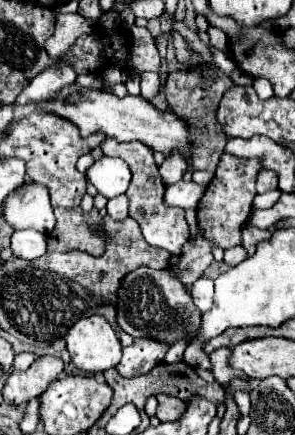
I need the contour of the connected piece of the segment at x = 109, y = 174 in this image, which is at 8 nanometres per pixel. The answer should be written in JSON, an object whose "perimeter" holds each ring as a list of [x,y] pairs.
{"perimeter":[[[102,157],[94,161],[92,167],[88,167],[86,179],[98,189],[100,195],[112,199],[116,195],[126,193],[130,185],[130,169],[122,159]]]}

